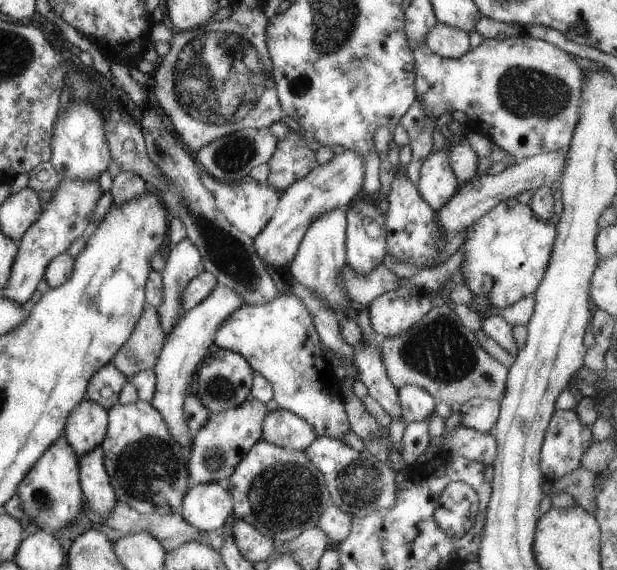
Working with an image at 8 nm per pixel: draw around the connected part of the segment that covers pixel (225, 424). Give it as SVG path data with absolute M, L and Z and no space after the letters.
M251 398L237 408L210 413L207 422L193 436L188 458L190 486L199 483L226 483L245 453L262 439L263 421L267 413L266 403Z

